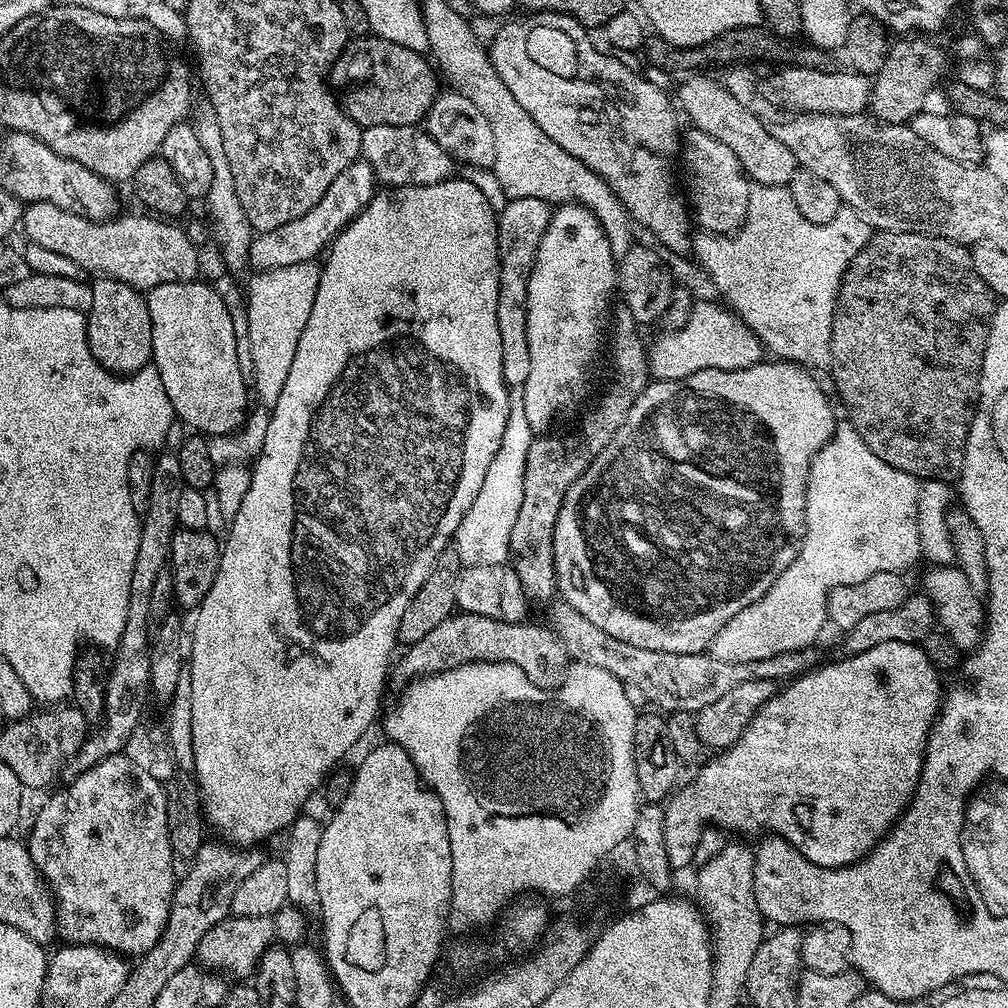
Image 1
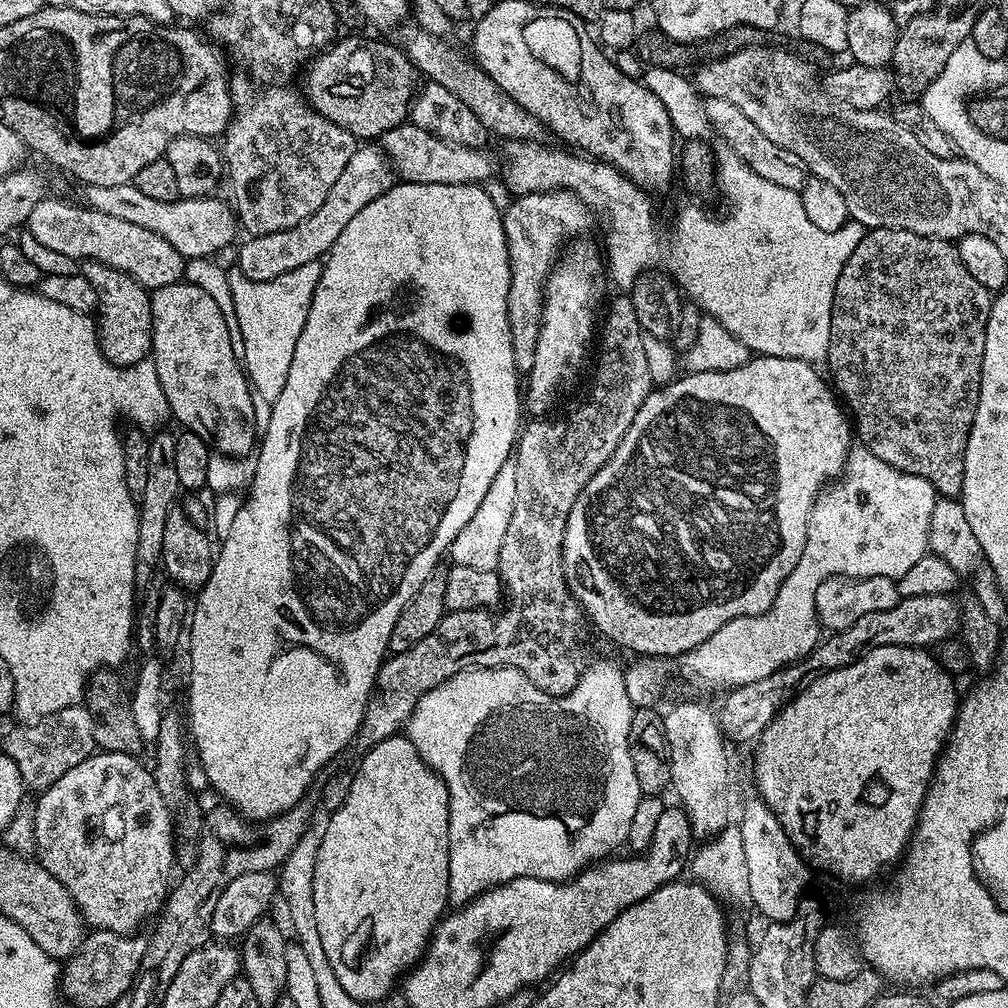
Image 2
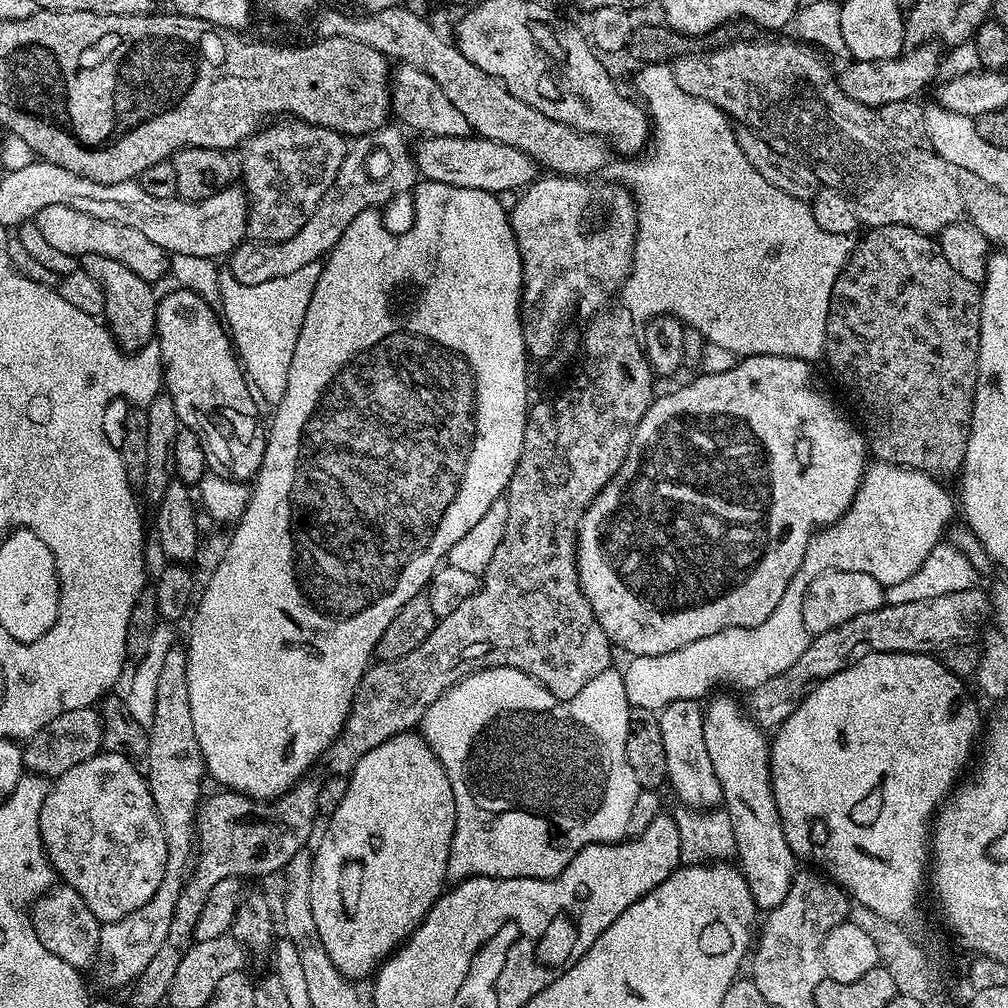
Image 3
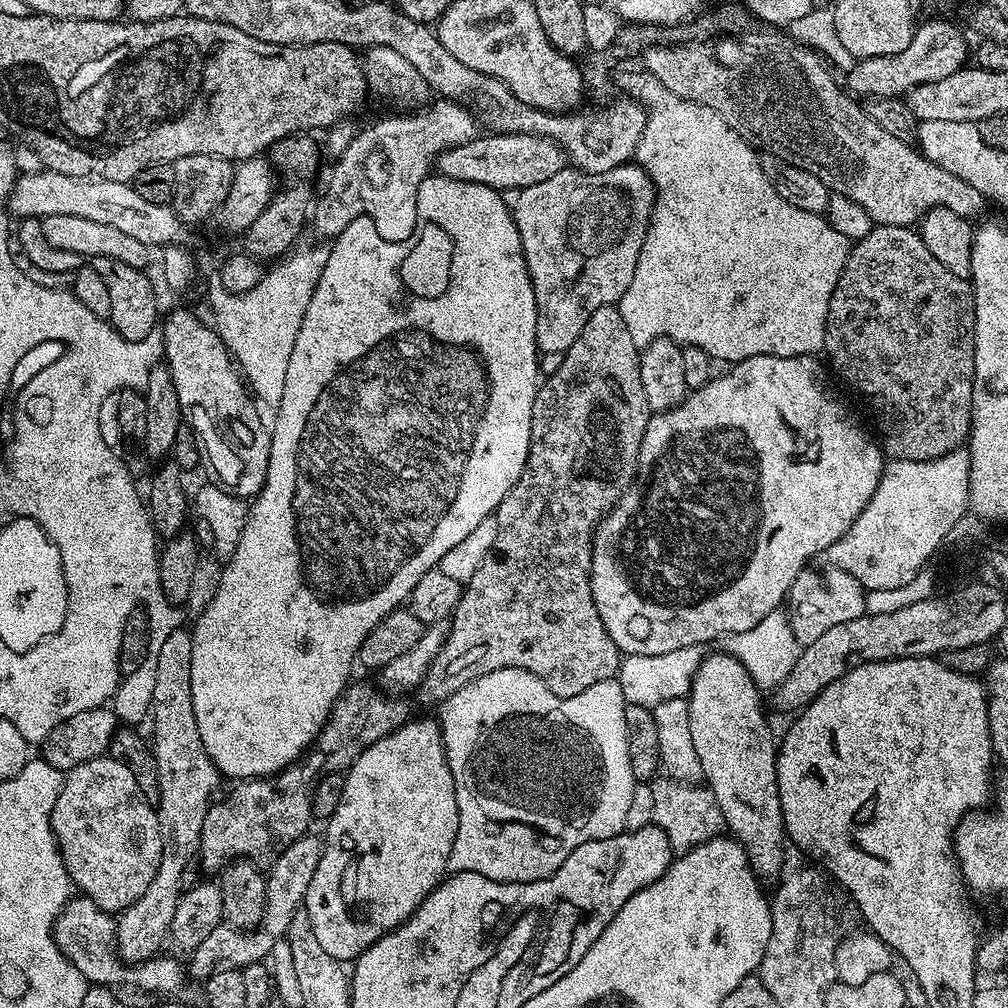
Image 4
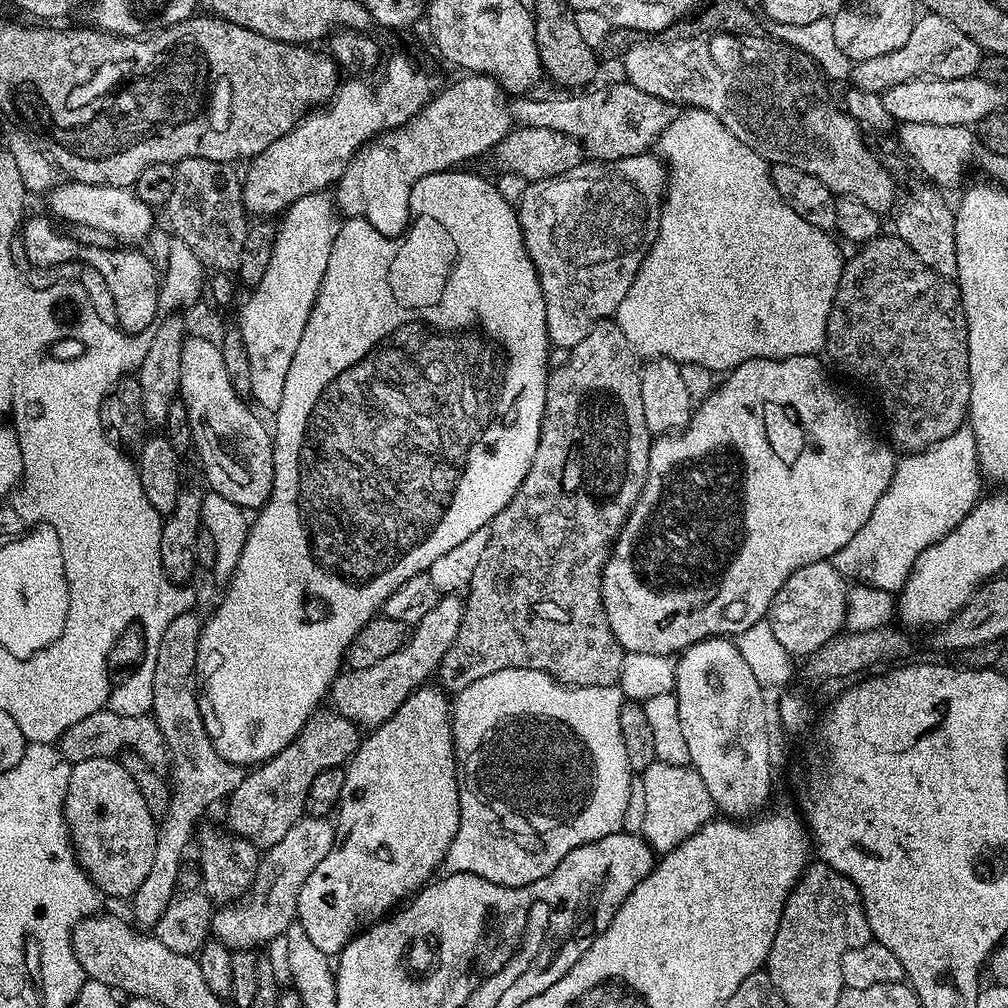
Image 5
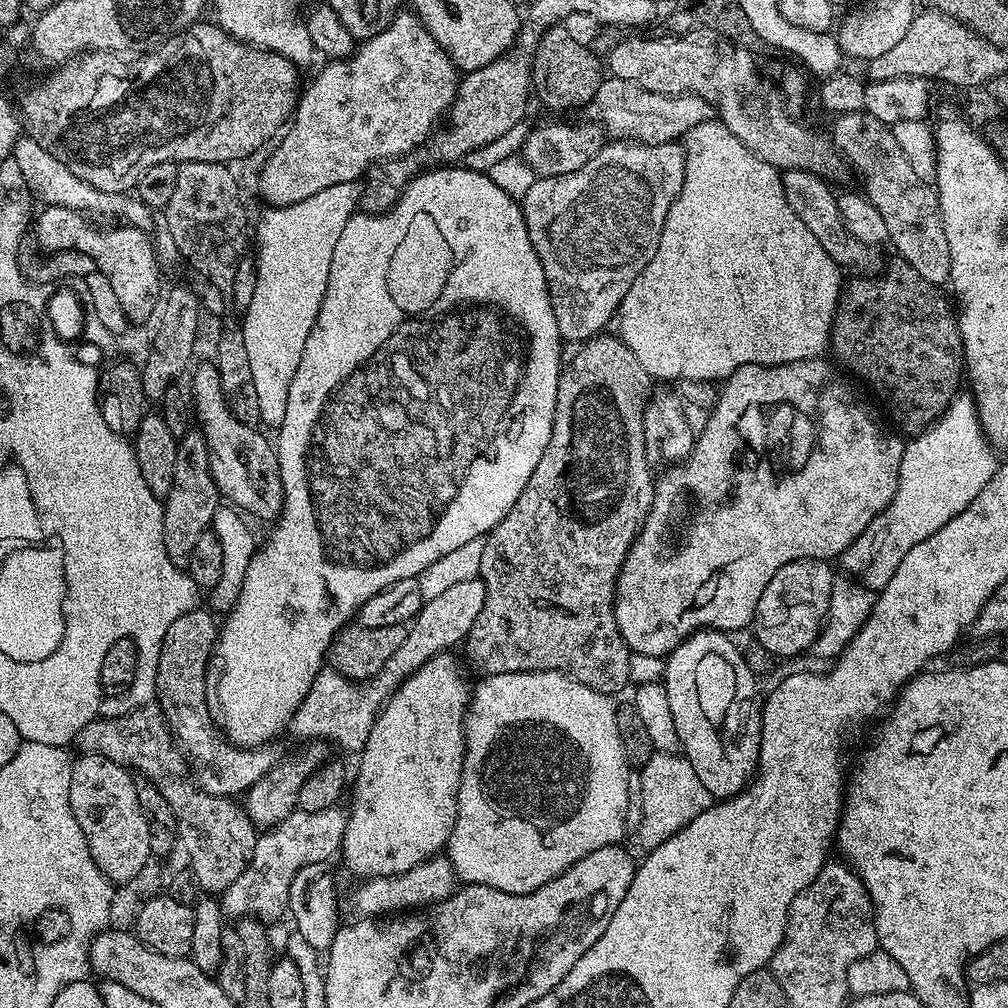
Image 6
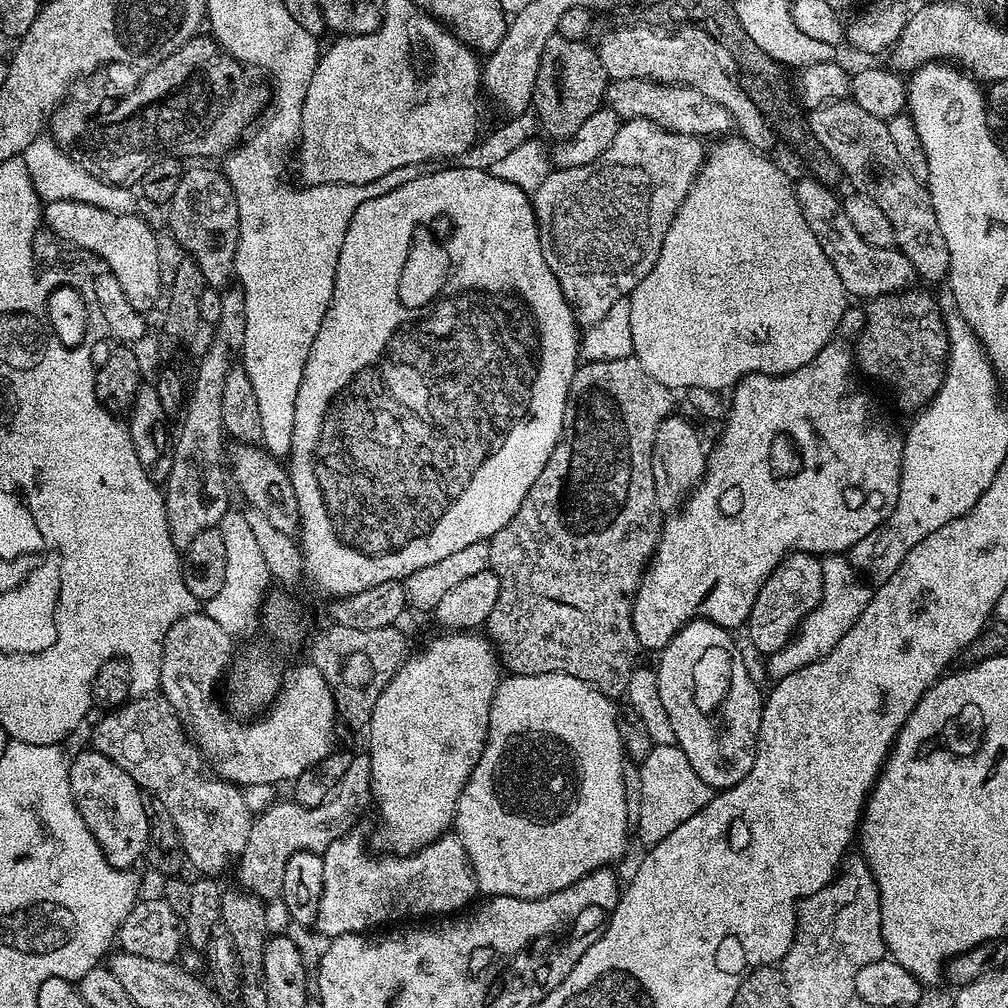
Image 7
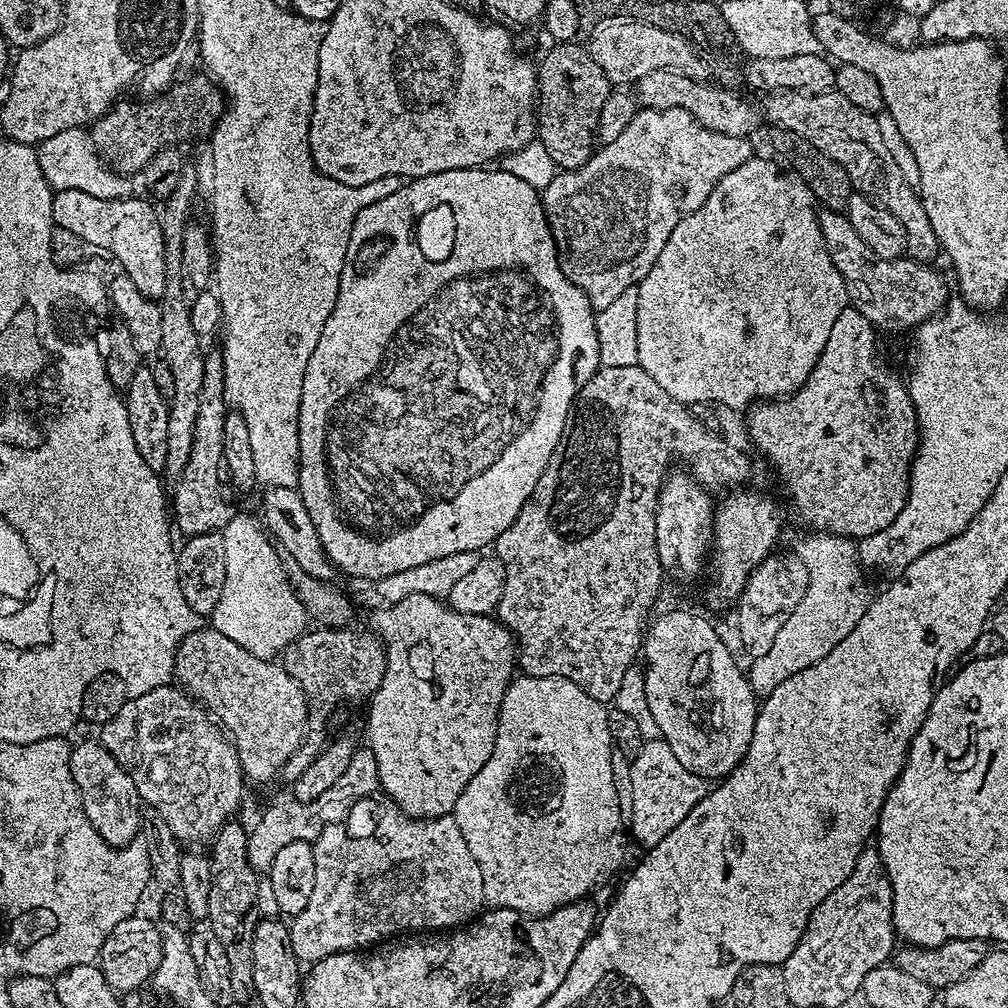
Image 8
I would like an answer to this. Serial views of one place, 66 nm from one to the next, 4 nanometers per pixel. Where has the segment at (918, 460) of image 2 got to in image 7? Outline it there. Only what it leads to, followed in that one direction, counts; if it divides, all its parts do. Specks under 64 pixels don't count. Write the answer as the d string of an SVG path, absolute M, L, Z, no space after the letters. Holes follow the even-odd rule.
M905 290L891 296L877 296L867 301L864 326L854 340L854 360L859 371L881 380L892 391L896 404L904 412L919 413L931 404L944 381L944 367L948 364L948 330L944 327L945 313L940 312L936 300L928 292Z

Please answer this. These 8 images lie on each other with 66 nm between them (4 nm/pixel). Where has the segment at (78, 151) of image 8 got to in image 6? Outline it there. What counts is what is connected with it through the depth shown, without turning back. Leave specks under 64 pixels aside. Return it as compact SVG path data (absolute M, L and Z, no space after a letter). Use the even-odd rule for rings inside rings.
M24 134L15 142L11 157L14 157L22 173L26 186L35 201L42 201L43 205L60 205L68 209L82 211L86 214L92 212L104 216L121 216L121 221L128 222L129 227L150 232L154 229L153 216L155 211L144 206L143 203L131 193L98 191L89 183L82 182L80 178L64 162L59 162L48 150L43 150L36 139Z

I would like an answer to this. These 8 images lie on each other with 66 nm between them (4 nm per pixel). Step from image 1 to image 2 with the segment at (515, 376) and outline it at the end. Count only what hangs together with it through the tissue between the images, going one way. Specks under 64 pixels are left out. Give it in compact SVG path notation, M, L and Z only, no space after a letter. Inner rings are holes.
M563 190L515 197L502 215L506 250L510 254L510 298L506 298L506 310L510 318L510 346L514 346L517 372L527 374L534 366L534 346L538 346L544 309L544 285L556 267L566 241L587 233L584 231L591 226L594 216L573 192Z

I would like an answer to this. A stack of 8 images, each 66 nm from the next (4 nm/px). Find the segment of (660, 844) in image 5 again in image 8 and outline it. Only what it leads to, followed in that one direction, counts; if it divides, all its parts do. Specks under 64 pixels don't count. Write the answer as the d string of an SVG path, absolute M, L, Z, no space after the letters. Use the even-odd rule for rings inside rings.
M663 739L644 743L642 750L631 757L630 764L628 792L632 795L632 828L636 832L649 832L652 838L670 834L710 791L709 781L687 772Z

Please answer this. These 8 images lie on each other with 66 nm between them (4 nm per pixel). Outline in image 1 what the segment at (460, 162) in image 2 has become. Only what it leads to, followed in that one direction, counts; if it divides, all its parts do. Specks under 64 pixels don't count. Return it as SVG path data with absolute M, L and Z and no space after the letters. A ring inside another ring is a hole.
M370 126L360 133L360 154L384 186L430 186L453 175L454 161L420 126Z

